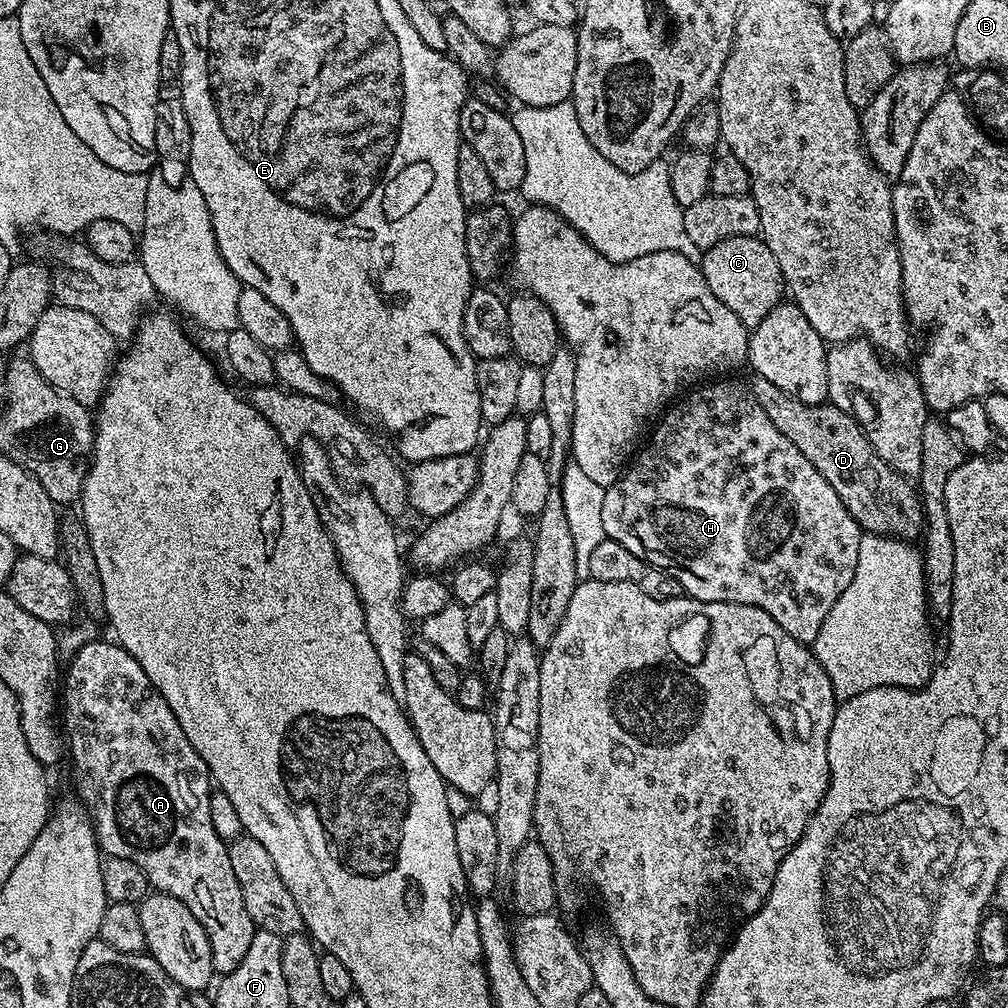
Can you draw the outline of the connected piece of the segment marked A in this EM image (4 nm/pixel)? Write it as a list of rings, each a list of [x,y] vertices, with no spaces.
[[[96,638],[89,639],[87,644],[83,644],[82,647],[75,649],[75,651],[71,653],[72,661],[70,661],[69,664],[67,661],[66,667],[62,672],[62,716],[64,712],[64,728],[62,724],[62,732],[66,737],[66,752],[70,760],[72,756],[76,784],[80,787],[80,793],[78,793],[79,799],[82,801],[84,807],[87,808],[88,815],[92,817],[92,826],[96,829],[96,843],[99,844],[101,853],[103,853],[105,857],[113,856],[114,858],[126,858],[130,862],[134,862],[134,866],[138,866],[142,870],[142,874],[146,874],[149,885],[151,885],[155,891],[165,892],[168,896],[178,898],[178,902],[182,902],[182,906],[186,906],[186,910],[190,910],[190,914],[194,914],[194,918],[198,918],[198,922],[202,922],[202,930],[206,930],[206,938],[210,938],[210,958],[212,959],[213,973],[219,974],[221,977],[229,976],[231,972],[238,970],[242,958],[246,958],[246,950],[250,950],[250,942],[254,942],[254,934],[258,929],[250,918],[250,913],[246,911],[246,902],[242,902],[242,889],[238,887],[238,878],[234,878],[234,869],[230,867],[228,844],[222,838],[218,838],[218,834],[214,830],[214,822],[210,822],[210,798],[213,794],[213,781],[210,779],[210,773],[206,766],[206,762],[198,754],[198,750],[194,750],[194,746],[190,746],[190,738],[186,738],[186,734],[182,734],[182,726],[178,726],[178,718],[174,718],[174,710],[170,710],[170,706],[166,706],[166,698],[162,698],[162,694],[158,694],[158,690],[150,682],[150,678],[146,678],[146,670],[142,670],[142,666],[138,666],[138,662],[119,642],[113,642],[111,639],[109,640],[110,641],[96,640]]]

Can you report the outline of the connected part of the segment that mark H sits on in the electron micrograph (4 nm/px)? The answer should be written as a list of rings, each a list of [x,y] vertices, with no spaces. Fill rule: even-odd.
[[[720,378],[689,391],[659,417],[658,423],[660,425],[656,429],[651,429],[652,441],[639,449],[635,459],[623,469],[620,479],[604,489],[602,530],[605,537],[614,542],[622,542],[622,546],[626,546],[630,554],[638,554],[638,558],[669,572],[693,600],[701,600],[707,604],[734,602],[758,606],[766,610],[766,614],[770,614],[770,618],[774,618],[774,622],[778,622],[778,626],[782,626],[782,630],[786,630],[790,638],[811,646],[818,638],[818,630],[822,630],[822,622],[826,622],[826,614],[830,614],[830,609],[834,607],[834,602],[838,602],[842,590],[850,586],[854,570],[858,570],[858,546],[862,529],[858,522],[854,522],[850,510],[842,506],[842,498],[834,494],[834,486],[830,486],[830,482],[826,482],[826,478],[822,478],[822,474],[814,470],[812,463],[806,459],[806,454],[802,454],[802,450],[798,450],[798,446],[794,446],[790,438],[785,438],[774,427],[774,422],[770,422],[770,418],[766,418],[762,406],[758,406],[751,391],[745,385],[743,388],[740,384],[731,384],[728,378]]]

